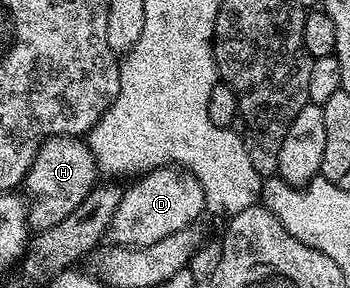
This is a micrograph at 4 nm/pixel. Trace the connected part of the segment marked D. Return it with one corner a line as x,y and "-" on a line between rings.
176,166
156,168
134,179
129,189
120,193
121,201
109,223
108,235
112,243
122,244
124,248
146,248
163,242
167,234
196,225
201,212
206,211
203,186
186,172

